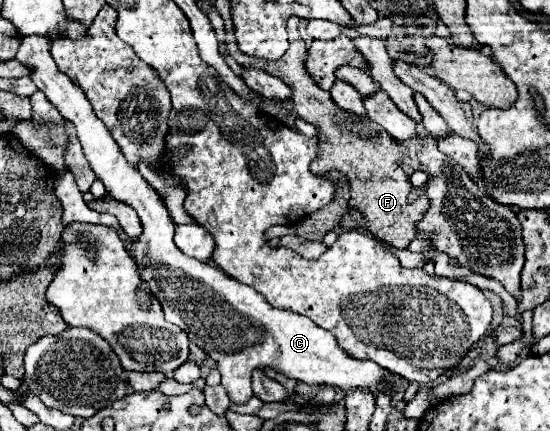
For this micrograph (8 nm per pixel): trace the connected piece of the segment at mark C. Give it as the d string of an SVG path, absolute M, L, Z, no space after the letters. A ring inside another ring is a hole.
M42 35L22 37L16 59L30 69L32 81L40 91L44 91L60 115L76 125L84 155L94 173L102 179L108 195L136 209L144 227L144 233L132 247L140 275L150 283L152 293L164 307L166 319L184 329L188 339L216 361L222 373L222 385L232 403L244 405L253 397L252 369L276 369L282 375L308 385L334 385L344 391L356 387L376 389L380 383L388 383L396 389L402 387L404 377L382 369L370 359L352 359L352 355L342 351L332 333L318 327L308 317L276 309L258 291L232 279L218 267L184 255L172 239L174 223L160 195L144 181L138 169L124 159L106 125L94 115L82 89L56 67L50 55L50 39Z

